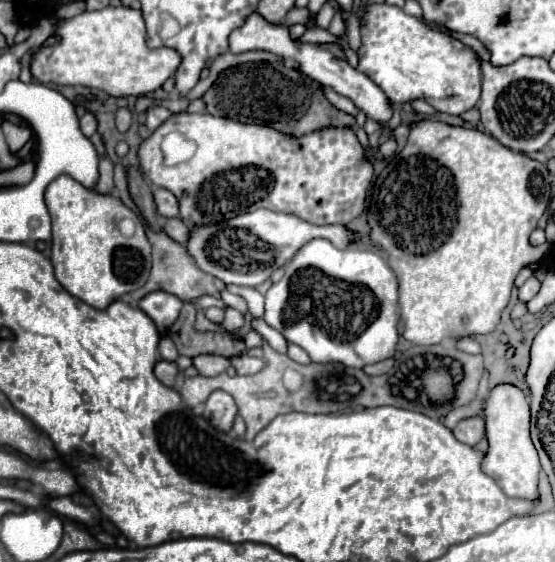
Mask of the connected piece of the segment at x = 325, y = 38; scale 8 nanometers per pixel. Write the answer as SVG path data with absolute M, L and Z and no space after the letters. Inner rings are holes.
M313 26L305 31L305 33L299 38L301 42L324 44L337 42L337 37L333 36L327 30L321 29L318 26Z

